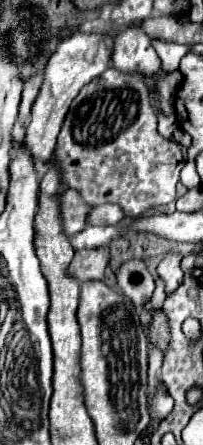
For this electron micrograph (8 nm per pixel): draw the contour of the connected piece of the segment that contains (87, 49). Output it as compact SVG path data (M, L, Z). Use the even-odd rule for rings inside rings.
M75 33L73 37L61 41L53 57L49 57L43 87L39 91L39 97L31 111L31 123L27 127L25 135L25 147L31 151L31 155L39 161L47 161L53 157L57 135L61 131L63 119L69 111L71 101L77 97L83 85L87 85L91 79L99 77L105 69L109 69L111 63L111 45L105 35L99 33Z

